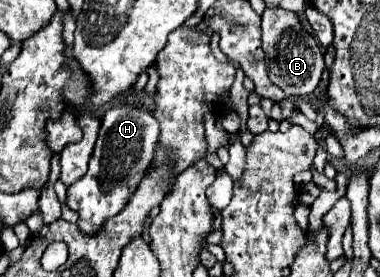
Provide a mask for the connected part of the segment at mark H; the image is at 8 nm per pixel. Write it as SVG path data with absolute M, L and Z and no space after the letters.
M114 105L106 111L94 153L88 163L88 173L74 181L66 191L66 205L80 215L76 223L80 231L90 235L92 231L98 231L108 217L124 209L128 197L134 193L134 187L140 183L152 163L158 135L160 125L150 109Z

